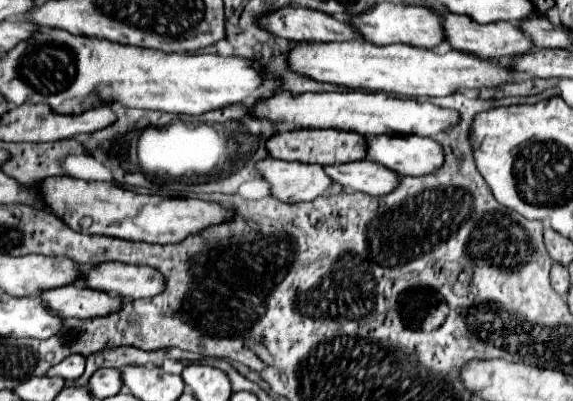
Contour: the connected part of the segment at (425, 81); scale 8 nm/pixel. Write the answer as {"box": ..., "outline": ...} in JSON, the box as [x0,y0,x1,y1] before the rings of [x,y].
{"box":[288,39,510,97],"outline":[[[360,39],[344,43],[294,43],[292,51],[288,51],[288,67],[292,73],[320,83],[404,97],[444,97],[456,93],[460,87],[498,87],[504,81],[510,81],[510,71],[504,65],[488,63],[480,57],[454,49],[450,49],[446,55],[436,55],[432,49],[418,49],[412,45],[376,47]]]}

